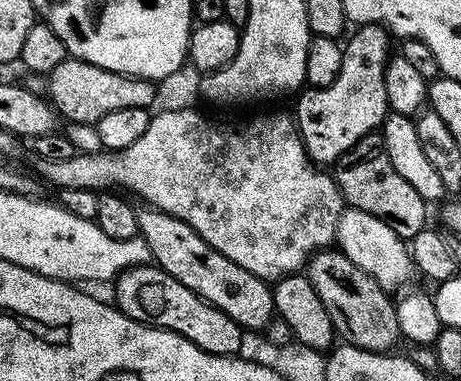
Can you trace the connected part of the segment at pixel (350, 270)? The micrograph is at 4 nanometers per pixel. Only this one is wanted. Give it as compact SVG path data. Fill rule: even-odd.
M341 250L314 253L304 274L312 286L316 286L316 294L320 294L324 310L328 310L328 318L334 323L335 333L345 343L373 352L390 352L393 344L400 340L395 301L391 293L380 287L364 270L360 270L360 266L356 266L356 262L349 260Z

